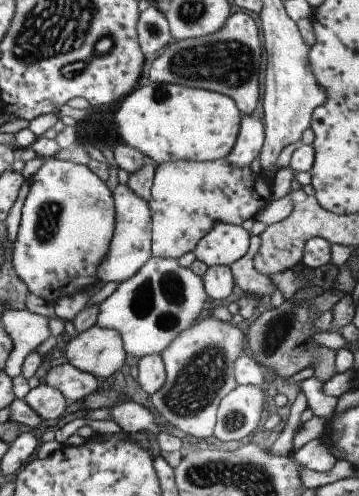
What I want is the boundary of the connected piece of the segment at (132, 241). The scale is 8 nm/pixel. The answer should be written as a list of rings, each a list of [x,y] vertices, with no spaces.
[[[120,183],[115,185],[111,195],[114,201],[115,219],[113,233],[107,248],[107,255],[99,261],[99,267],[95,269],[97,280],[103,283],[119,283],[129,279],[150,257],[152,223],[148,202],[137,197],[129,187]]]

